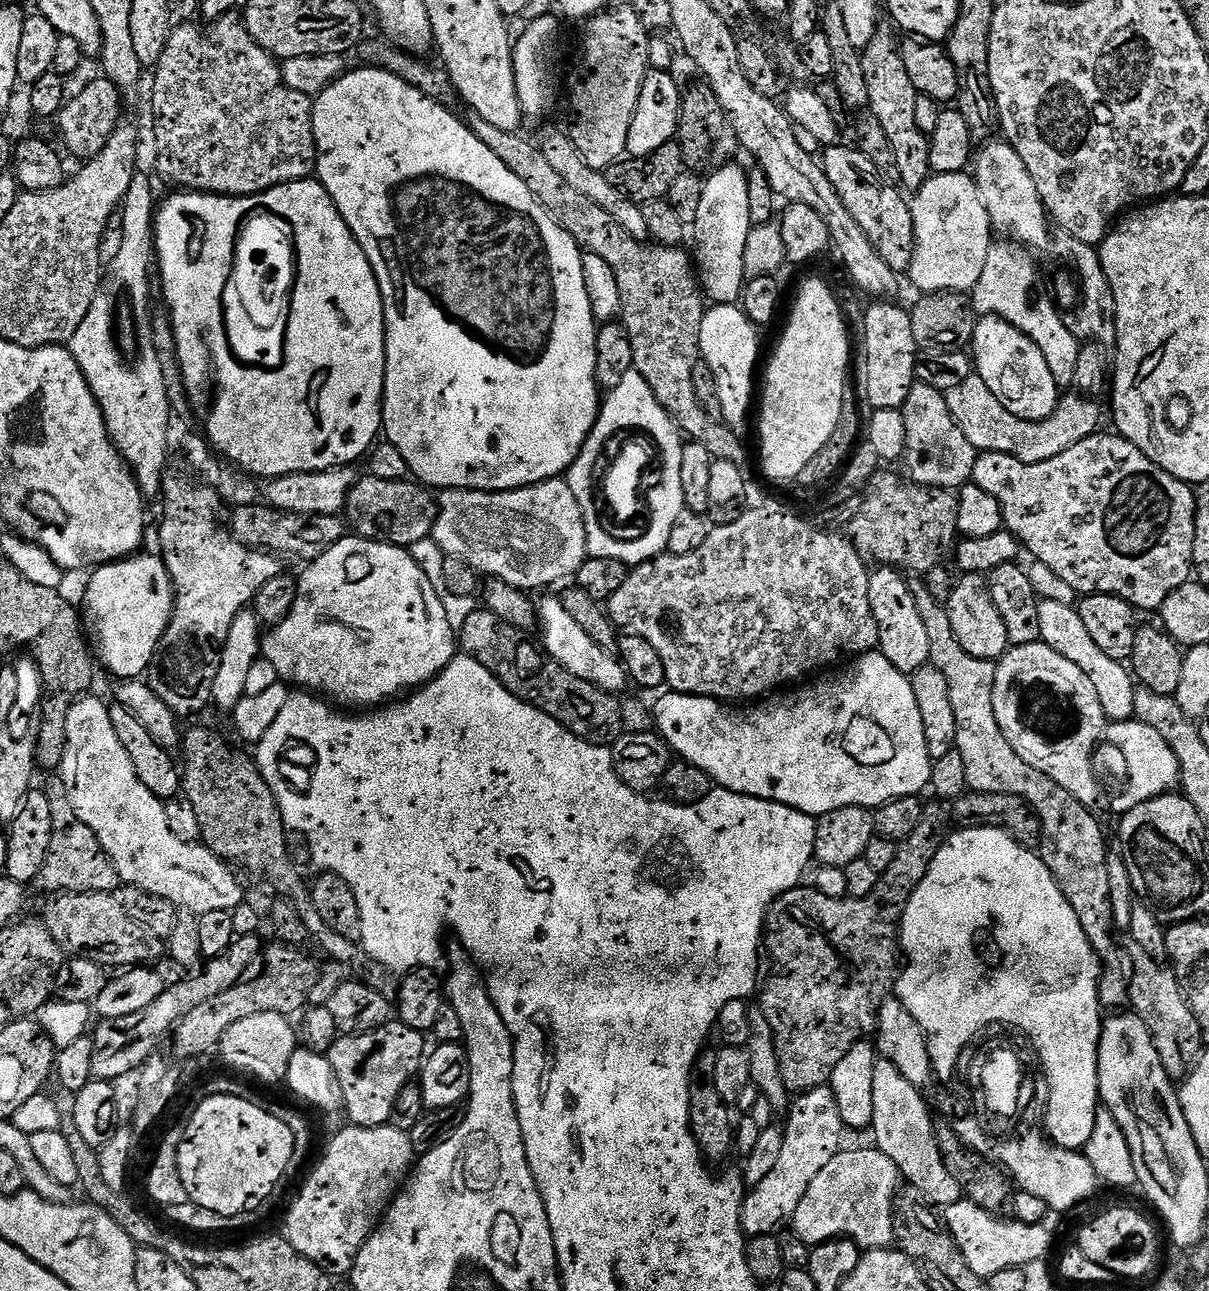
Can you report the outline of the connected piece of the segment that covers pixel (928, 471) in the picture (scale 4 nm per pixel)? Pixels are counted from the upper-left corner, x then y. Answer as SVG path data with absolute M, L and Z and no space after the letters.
M917 382L913 384L902 411L906 422L902 464L908 467L907 475L912 483L949 490L958 490L969 483L974 474L978 450L970 438L962 434L958 422L954 422L947 395L934 386Z

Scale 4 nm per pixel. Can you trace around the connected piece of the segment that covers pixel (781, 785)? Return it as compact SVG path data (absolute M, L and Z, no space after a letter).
M879 650L865 652L855 661L855 664L856 672L854 669L848 668L845 672L838 673L837 676L828 676L825 680L813 679L808 682L813 682L813 684L805 683L803 686L796 686L791 690L772 694L759 702L748 702L743 706L715 700L713 696L693 696L690 692L664 690L657 695L661 696L656 700L656 708L654 704L654 728L663 736L669 748L679 759L698 766L698 770L702 770L719 787L727 788L729 792L737 792L743 796L753 796L785 804L791 808L797 808L799 812L805 812L806 815L813 818L819 818L839 808L849 808L850 806L875 810L894 798L920 796L923 793L923 788L927 789L932 782L932 759L926 750L926 734L922 730L922 714L918 714L918 702L914 699L911 679L894 666L890 666L888 659Z

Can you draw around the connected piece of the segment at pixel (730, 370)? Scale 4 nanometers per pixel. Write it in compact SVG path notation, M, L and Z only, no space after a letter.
M718 304L712 307L709 307L705 311L704 317L702 318L702 334L700 335L700 355L702 357L703 363L706 363L710 366L710 370L714 374L714 378L718 382L718 402L720 403L720 416L722 417L724 423L730 424L733 426L740 426L740 423L748 416L748 411L753 411L754 408L754 396L752 400L752 379L756 376L756 359L760 356L760 340L756 337L756 332L758 332L757 325L753 324L749 320L748 315L743 310L743 307L737 306L736 304Z

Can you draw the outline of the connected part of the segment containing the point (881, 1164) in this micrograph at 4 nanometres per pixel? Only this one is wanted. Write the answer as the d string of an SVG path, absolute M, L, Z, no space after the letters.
M869 1146L869 1148L852 1148L849 1152L841 1150L819 1171L818 1176L806 1190L791 1220L791 1231L810 1246L824 1244L827 1240L854 1238L856 1245L862 1250L889 1247L896 1234L896 1205L901 1187L902 1177L899 1170L879 1148Z

